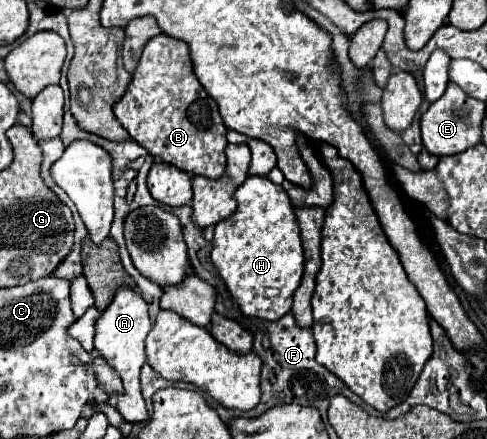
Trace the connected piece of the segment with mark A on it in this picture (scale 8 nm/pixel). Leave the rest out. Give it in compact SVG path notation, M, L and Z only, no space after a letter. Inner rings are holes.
M120 289L110 303L110 307L98 317L96 321L96 337L94 337L94 347L108 361L108 365L120 375L122 385L124 385L124 397L116 399L116 409L122 415L124 421L128 423L142 423L148 419L148 409L140 393L140 369L146 363L146 353L144 353L144 339L148 331L152 329L150 317L148 317L148 305L142 299L142 295L134 289Z

